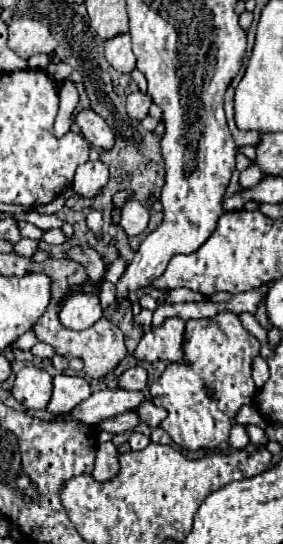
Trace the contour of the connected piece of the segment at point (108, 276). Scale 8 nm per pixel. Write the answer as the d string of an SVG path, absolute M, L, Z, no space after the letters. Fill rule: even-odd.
M117 258L115 262L111 262L111 266L107 268L107 272L105 272L105 280L109 280L109 282L117 282L121 276L123 276L123 268L125 268L125 262L121 260L121 258Z

